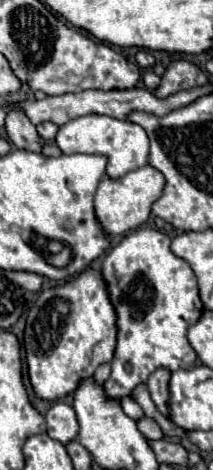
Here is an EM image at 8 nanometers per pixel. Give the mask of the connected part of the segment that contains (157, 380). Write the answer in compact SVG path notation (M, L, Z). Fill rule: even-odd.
M157 369L149 377L149 383L147 383L157 411L165 417L169 417L169 411L171 411L169 405L167 405L167 401L169 401L169 377L171 377L171 373L167 369Z

